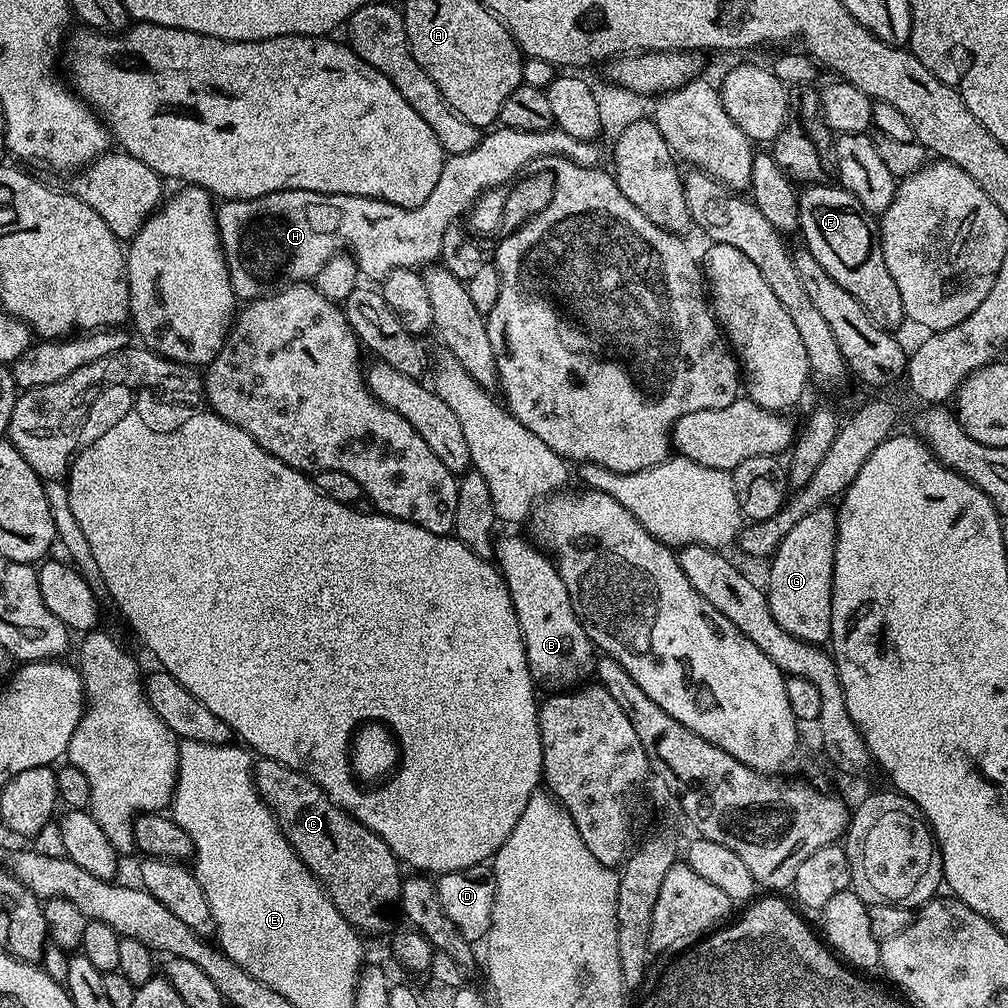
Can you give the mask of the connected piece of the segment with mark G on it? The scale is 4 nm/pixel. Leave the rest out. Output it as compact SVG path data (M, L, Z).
M823 506L810 510L802 522L797 522L790 529L790 534L782 538L775 552L770 557L772 565L768 568L768 584L766 595L770 614L774 614L774 622L799 640L821 646L829 643L832 635L832 579L834 578L834 550L836 549L836 512L831 507Z

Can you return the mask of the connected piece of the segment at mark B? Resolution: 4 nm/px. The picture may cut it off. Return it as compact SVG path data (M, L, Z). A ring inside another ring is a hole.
M504 536L501 540L499 537L494 544L494 563L510 590L514 614L518 614L533 684L541 689L572 690L593 675L594 645L578 614L574 614L566 582L562 582L555 563L531 539L528 540L520 536Z

